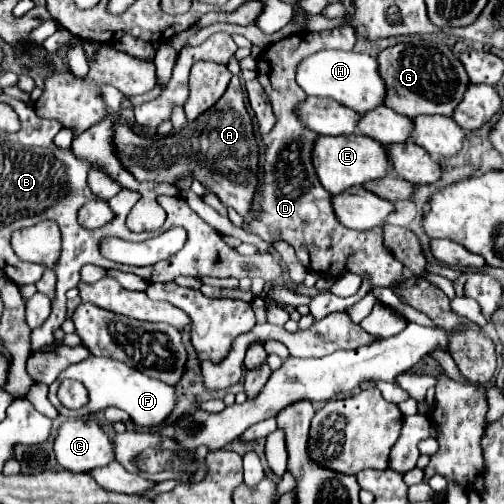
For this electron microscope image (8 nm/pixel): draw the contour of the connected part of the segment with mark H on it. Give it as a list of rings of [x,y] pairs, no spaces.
[[[334,49],[318,51],[298,63],[296,81],[306,95],[332,97],[340,105],[350,107],[356,113],[372,111],[374,107],[384,103],[384,81],[378,75],[376,59],[366,53],[334,51]]]

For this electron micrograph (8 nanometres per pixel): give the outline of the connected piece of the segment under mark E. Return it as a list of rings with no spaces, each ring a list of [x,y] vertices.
[[[356,133],[336,135],[336,137],[318,135],[314,141],[314,149],[312,149],[312,165],[318,175],[318,181],[332,195],[342,193],[344,189],[348,189],[352,185],[362,185],[364,181],[380,179],[390,171],[390,163],[388,163],[384,145],[380,145],[372,137],[356,135]]]

